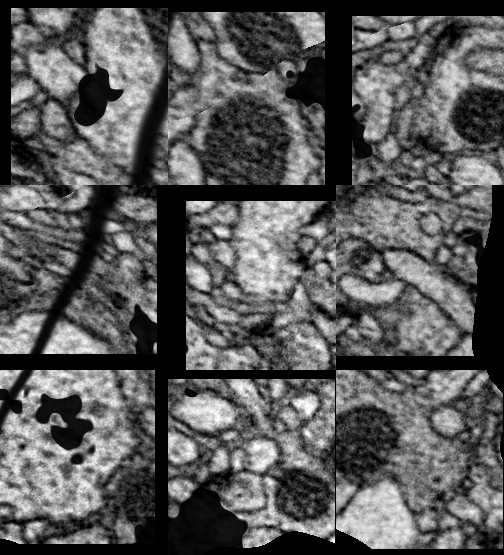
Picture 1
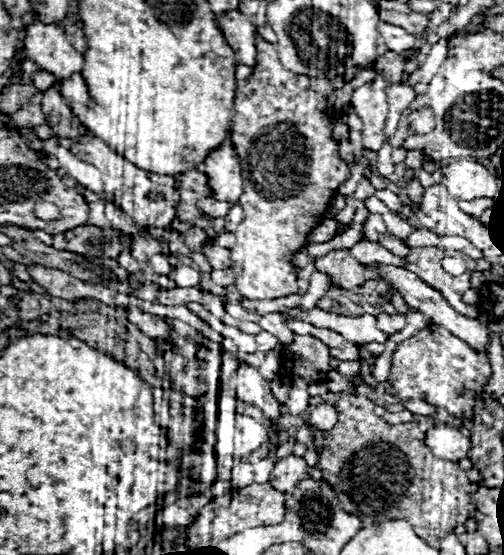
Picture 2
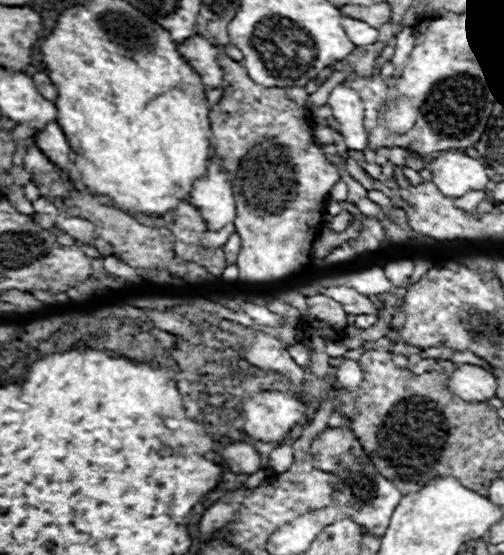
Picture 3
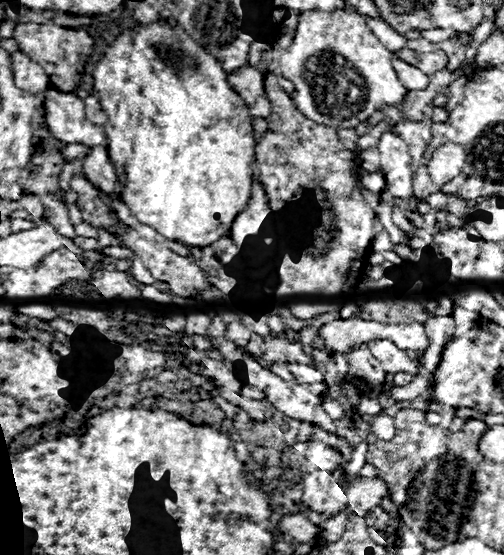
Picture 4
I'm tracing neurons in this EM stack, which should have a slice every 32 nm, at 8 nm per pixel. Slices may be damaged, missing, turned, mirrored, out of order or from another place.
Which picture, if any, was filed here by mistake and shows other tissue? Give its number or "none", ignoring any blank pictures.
none

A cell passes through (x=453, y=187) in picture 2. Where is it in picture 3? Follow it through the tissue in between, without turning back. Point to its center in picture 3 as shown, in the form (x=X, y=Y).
(x=453, y=174)

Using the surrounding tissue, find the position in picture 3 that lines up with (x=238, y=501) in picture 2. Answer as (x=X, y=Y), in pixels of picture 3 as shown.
(x=281, y=488)

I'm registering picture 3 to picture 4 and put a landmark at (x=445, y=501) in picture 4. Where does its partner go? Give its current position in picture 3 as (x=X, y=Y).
(x=416, y=445)

